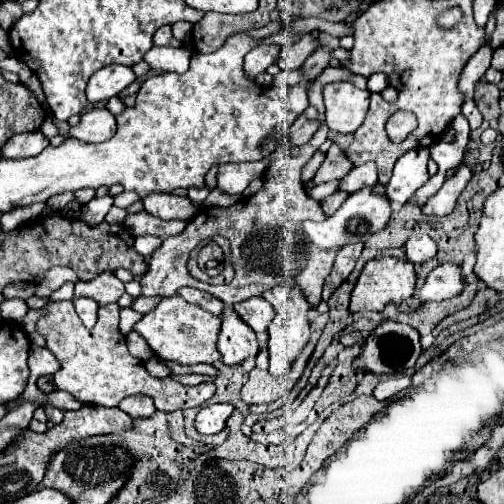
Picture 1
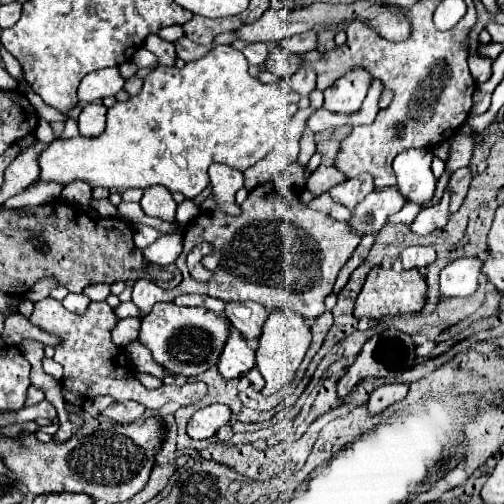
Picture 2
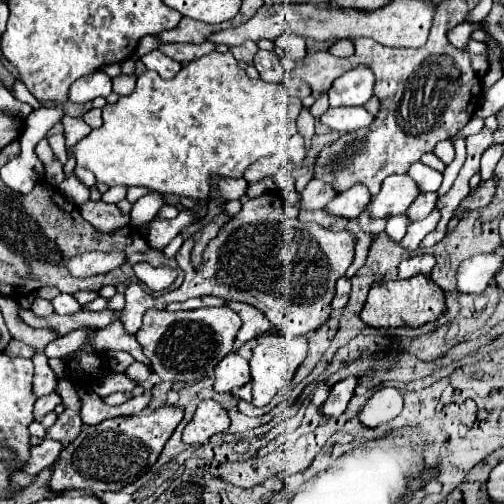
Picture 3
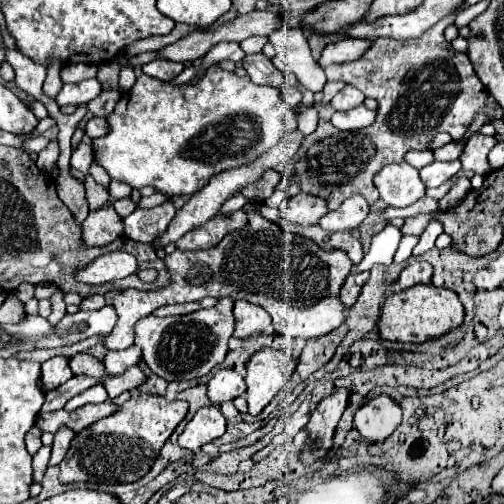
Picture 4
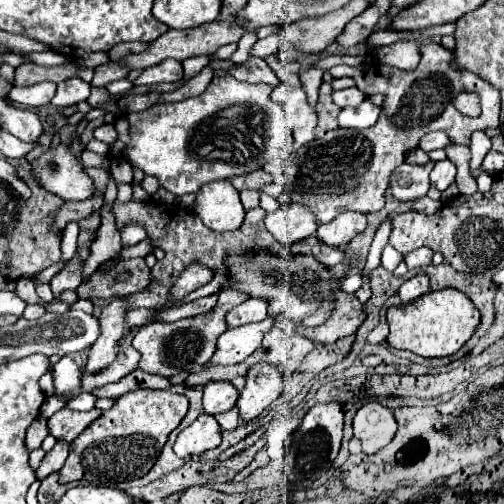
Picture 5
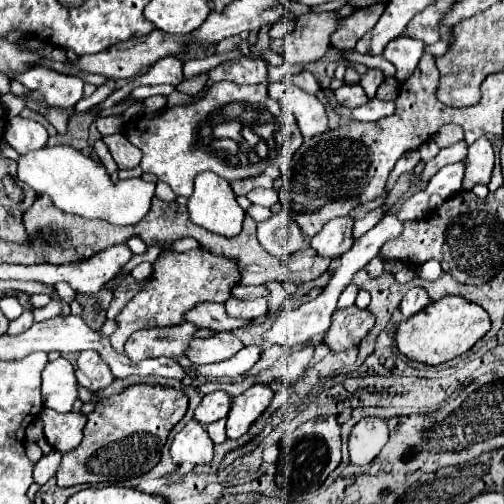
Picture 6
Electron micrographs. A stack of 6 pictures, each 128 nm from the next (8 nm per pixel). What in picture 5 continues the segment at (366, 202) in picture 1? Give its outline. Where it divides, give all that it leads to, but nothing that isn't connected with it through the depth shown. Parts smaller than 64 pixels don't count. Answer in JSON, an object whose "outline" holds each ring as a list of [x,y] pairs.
{"outline":[[[432,160],[424,166],[412,166],[408,162],[400,164],[390,176],[392,194],[402,202],[426,196],[426,192],[428,192],[428,174],[434,168],[434,164],[436,162],[432,162]]]}

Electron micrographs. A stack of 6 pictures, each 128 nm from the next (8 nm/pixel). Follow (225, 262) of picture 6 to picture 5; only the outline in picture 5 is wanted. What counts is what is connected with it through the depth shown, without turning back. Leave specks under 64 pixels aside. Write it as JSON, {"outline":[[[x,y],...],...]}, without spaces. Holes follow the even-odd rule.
{"outline":[[[192,262],[188,264],[188,268],[184,268],[184,272],[176,278],[176,282],[172,284],[170,288],[170,294],[172,294],[172,302],[178,302],[182,300],[184,296],[188,296],[190,292],[194,292],[196,288],[204,286],[206,282],[210,282],[214,276],[214,272],[204,266],[204,264],[198,264],[198,262]],[[132,328],[128,334],[124,334],[124,338],[120,340],[120,350],[118,350],[116,359],[104,372],[98,372],[98,376],[82,376],[84,392],[92,392],[98,386],[116,382],[138,368],[140,354],[132,348],[132,336],[134,334],[136,334],[136,328]]]}

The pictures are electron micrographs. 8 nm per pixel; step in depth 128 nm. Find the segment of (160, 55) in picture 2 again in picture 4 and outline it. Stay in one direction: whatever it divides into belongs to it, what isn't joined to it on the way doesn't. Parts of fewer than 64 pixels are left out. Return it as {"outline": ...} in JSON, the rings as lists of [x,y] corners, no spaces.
{"outline":[[[152,60],[152,62],[142,66],[144,74],[148,74],[152,78],[158,78],[158,80],[164,80],[164,82],[176,78],[182,70],[184,70],[184,64],[168,62],[168,60]]]}

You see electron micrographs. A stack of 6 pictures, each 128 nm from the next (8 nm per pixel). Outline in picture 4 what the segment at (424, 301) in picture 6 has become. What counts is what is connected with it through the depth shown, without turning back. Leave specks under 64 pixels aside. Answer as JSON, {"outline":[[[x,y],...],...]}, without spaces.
{"outline":[[[412,262],[402,270],[398,284],[402,290],[408,290],[416,284],[430,284],[430,280],[432,280],[432,266],[428,262]]]}

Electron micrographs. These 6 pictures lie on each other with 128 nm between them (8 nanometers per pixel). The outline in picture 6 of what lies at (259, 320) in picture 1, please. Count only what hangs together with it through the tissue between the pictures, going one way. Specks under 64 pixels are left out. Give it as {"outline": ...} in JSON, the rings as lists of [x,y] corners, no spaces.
{"outline":[[[228,298],[228,302],[224,304],[226,312],[234,318],[260,318],[268,312],[266,306],[266,298],[256,298],[256,300],[236,300],[236,298]]]}

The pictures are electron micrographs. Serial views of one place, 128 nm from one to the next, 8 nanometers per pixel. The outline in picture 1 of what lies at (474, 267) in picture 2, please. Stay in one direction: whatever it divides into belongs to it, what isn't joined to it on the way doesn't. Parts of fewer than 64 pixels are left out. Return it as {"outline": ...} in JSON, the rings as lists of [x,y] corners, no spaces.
{"outline":[[[446,262],[434,268],[424,284],[424,288],[416,290],[420,302],[434,302],[434,300],[448,300],[458,296],[464,290],[466,282],[462,270],[454,262]]]}

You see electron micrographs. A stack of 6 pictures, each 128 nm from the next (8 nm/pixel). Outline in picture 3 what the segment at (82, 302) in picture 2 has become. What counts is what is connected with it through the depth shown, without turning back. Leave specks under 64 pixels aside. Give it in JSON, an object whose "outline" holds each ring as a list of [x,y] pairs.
{"outline":[[[60,294],[60,296],[52,298],[50,304],[54,308],[54,314],[74,314],[80,310],[80,304],[70,294]]]}

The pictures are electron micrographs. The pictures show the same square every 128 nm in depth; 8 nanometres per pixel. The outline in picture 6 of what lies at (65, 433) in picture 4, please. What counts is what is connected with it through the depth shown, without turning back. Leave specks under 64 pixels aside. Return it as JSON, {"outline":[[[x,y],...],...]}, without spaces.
{"outline":[[[52,450],[52,452],[46,454],[46,456],[42,456],[42,458],[34,464],[34,482],[46,484],[46,482],[56,474],[60,460],[62,460],[62,454],[56,452],[56,450]]]}

